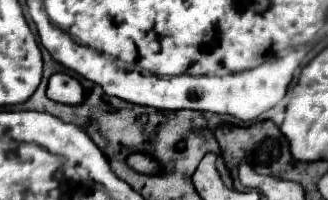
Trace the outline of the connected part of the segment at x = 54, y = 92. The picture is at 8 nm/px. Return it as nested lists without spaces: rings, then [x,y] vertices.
[[[52,74],[48,80],[46,96],[60,104],[80,104],[84,98],[84,90],[80,82],[70,74]]]

